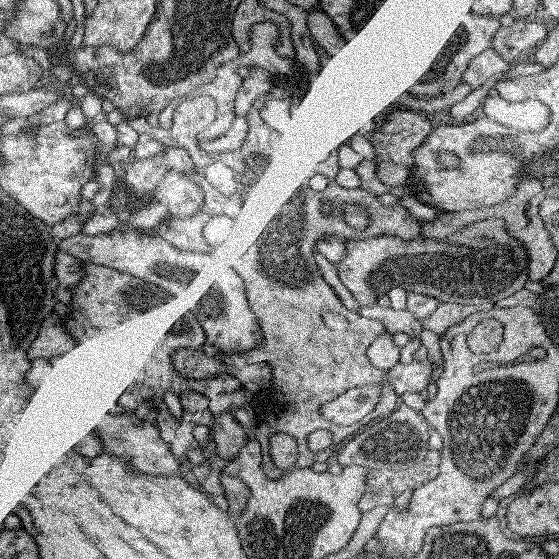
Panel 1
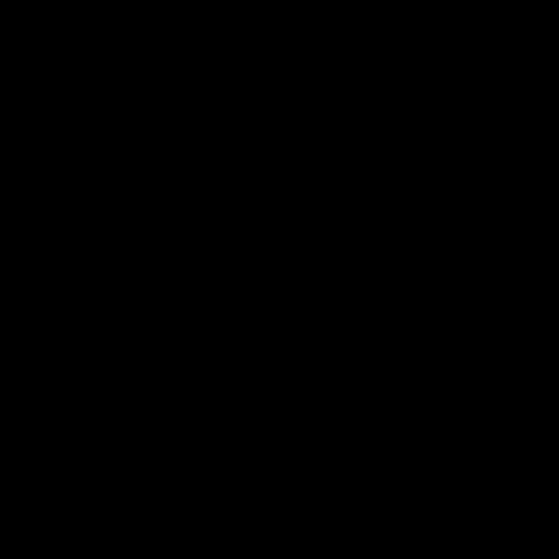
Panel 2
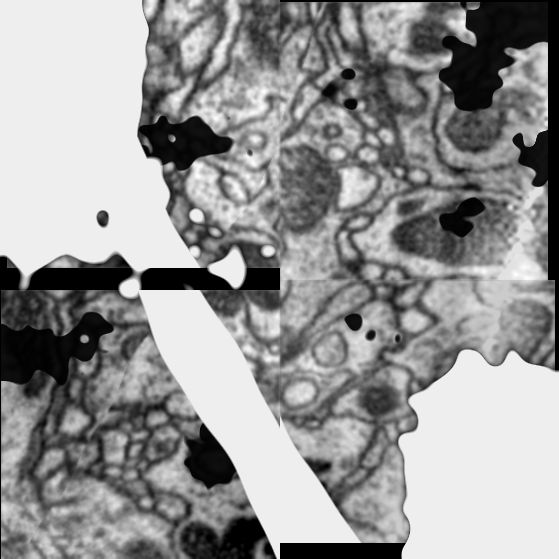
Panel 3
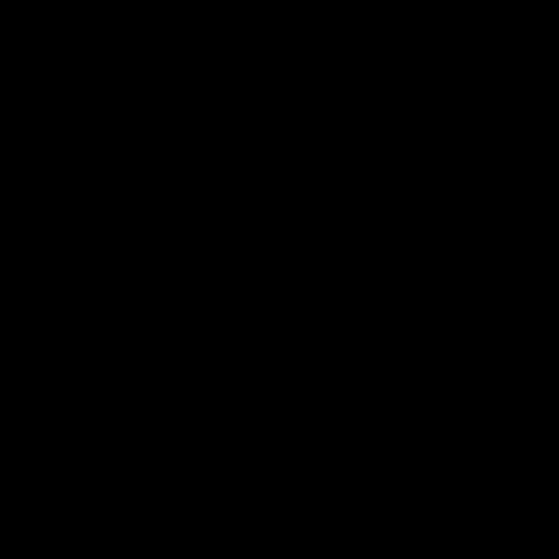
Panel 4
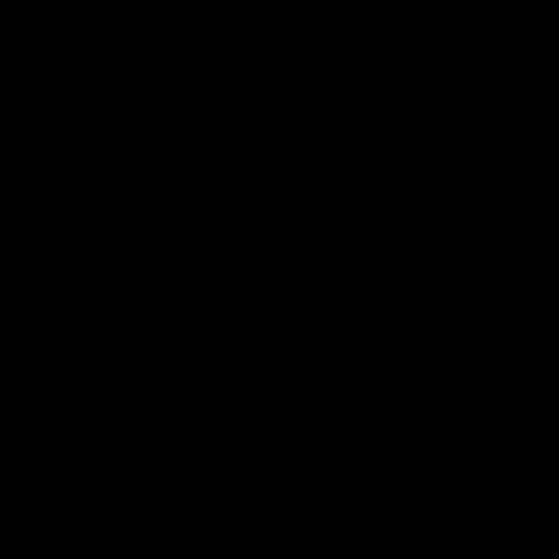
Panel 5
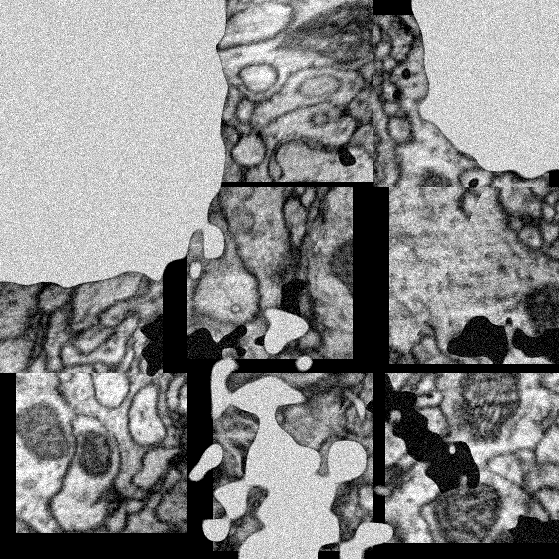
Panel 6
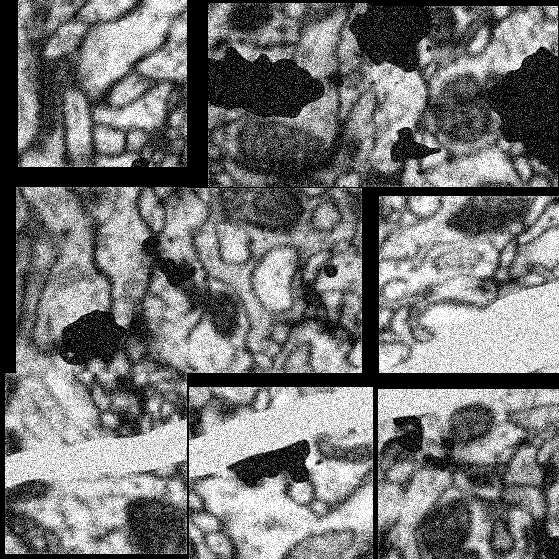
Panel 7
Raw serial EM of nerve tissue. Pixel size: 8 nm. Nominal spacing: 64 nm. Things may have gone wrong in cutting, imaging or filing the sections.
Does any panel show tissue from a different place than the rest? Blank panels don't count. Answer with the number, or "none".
none

